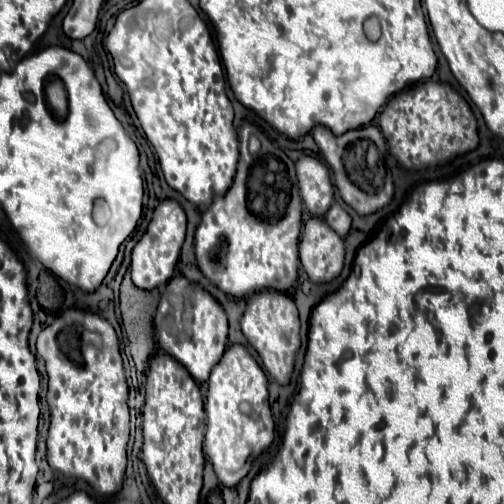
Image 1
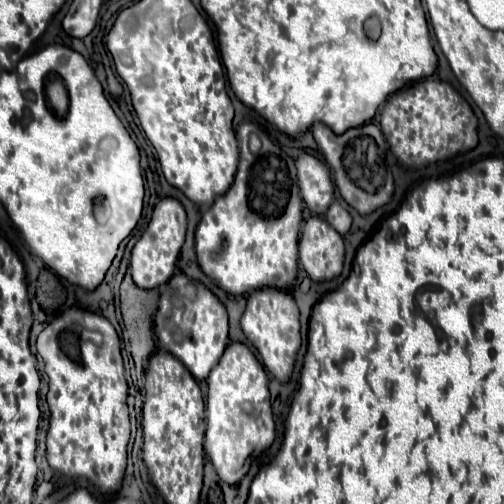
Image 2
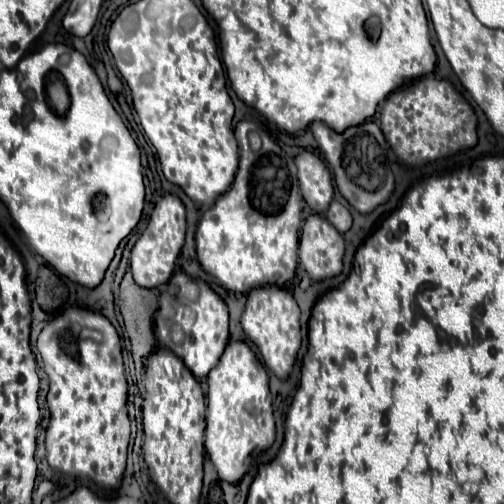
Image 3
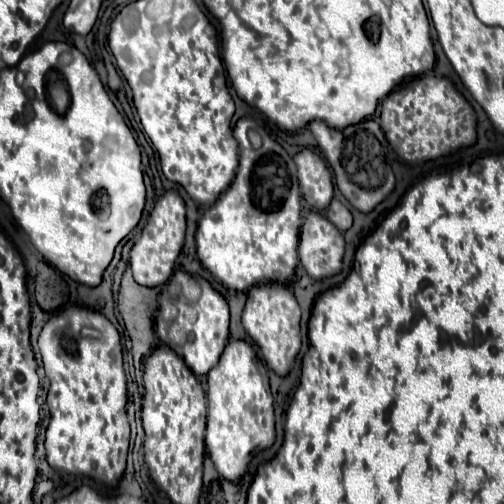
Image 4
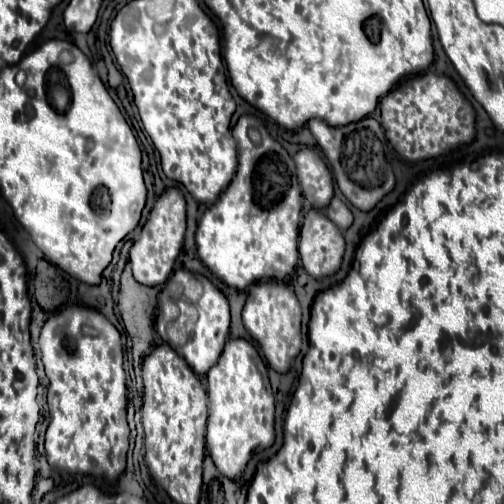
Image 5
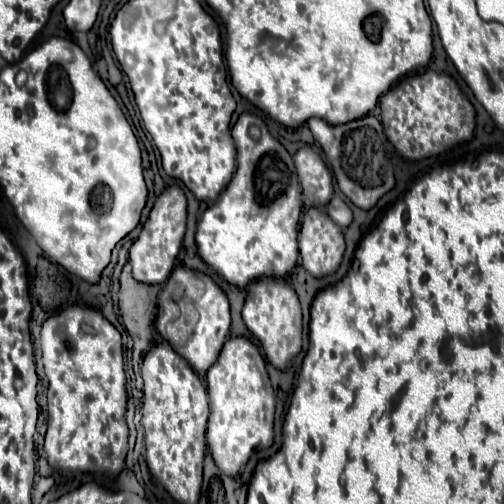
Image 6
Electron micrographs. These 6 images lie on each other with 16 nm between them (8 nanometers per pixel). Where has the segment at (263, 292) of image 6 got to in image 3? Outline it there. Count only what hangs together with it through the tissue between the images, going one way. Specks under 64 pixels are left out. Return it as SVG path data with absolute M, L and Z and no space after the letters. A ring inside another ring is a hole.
M264 286L254 288L248 294L246 310L242 314L242 328L246 336L252 340L252 344L260 350L264 366L280 380L286 380L292 372L296 350L300 350L300 308L286 288L276 286Z

